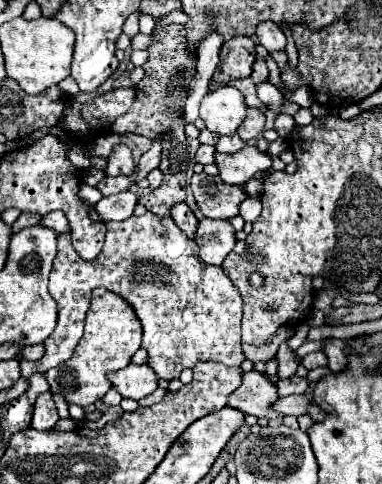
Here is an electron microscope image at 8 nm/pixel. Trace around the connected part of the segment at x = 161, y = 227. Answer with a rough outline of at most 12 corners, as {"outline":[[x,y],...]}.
{"outline":[[151,212],[107,224],[95,260],[57,238],[59,320],[43,374],[81,336],[91,290],[135,310],[147,364],[239,366],[243,298]]}

